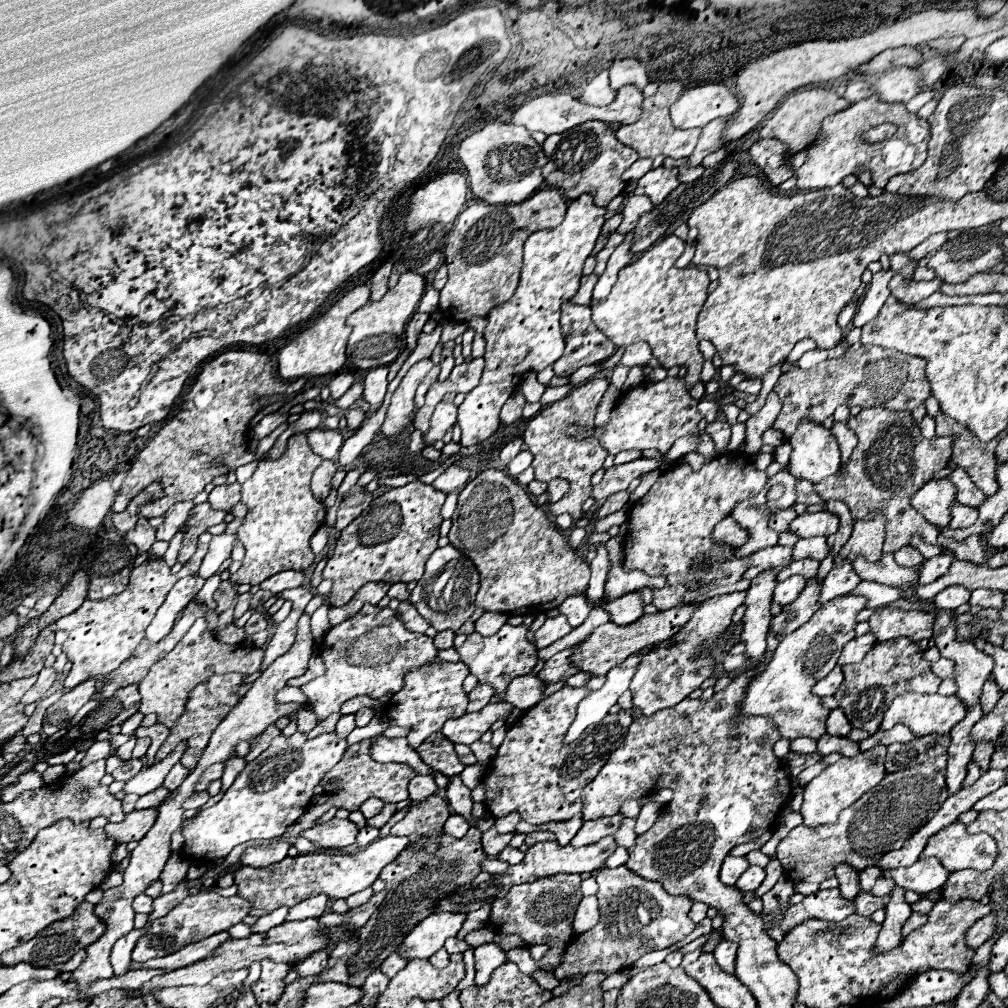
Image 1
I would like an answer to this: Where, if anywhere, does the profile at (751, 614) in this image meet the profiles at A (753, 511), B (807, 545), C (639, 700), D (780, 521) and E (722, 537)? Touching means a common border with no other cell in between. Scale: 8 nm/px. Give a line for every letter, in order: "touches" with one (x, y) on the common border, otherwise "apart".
A: apart
B: apart
C: touches (745, 597)
D: apart
E: apart

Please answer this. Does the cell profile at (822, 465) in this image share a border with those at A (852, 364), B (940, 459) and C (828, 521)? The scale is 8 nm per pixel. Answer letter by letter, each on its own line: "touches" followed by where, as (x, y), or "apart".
A: touches (802, 422)
B: touches (827, 478)
C: apart

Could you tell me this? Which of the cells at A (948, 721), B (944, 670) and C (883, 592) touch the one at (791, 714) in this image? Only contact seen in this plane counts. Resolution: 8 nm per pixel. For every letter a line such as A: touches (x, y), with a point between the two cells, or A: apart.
A: apart
B: apart
C: touches (859, 595)

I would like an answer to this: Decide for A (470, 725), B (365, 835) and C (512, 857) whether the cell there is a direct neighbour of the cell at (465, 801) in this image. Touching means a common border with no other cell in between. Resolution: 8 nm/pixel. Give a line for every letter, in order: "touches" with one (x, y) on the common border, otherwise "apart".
A: apart
B: apart
C: apart

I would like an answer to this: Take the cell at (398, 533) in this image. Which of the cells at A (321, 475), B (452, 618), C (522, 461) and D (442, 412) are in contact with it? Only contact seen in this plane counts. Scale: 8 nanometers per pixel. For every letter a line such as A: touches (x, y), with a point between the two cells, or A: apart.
A: apart
B: touches (425, 564)
C: apart
D: apart

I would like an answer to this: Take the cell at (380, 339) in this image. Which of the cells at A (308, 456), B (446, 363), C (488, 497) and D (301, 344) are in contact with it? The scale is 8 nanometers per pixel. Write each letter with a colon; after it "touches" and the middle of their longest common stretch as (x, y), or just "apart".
A: apart
B: apart
C: apart
D: touches (351, 328)

